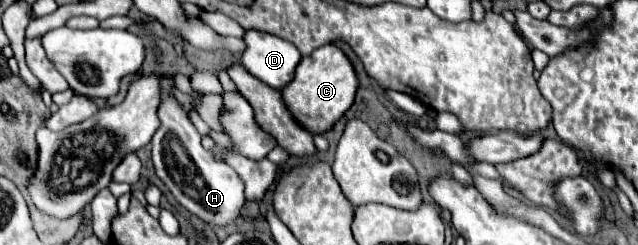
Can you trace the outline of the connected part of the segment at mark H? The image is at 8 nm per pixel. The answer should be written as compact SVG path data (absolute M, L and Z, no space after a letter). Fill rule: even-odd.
M163 81L165 93L163 93L163 105L159 107L161 127L151 141L155 175L163 181L163 185L169 189L175 201L191 215L199 217L211 227L231 225L241 217L241 209L245 205L243 179L231 165L217 161L211 151L203 149L199 131L193 127L187 113L169 99L167 85L171 85L171 81Z

